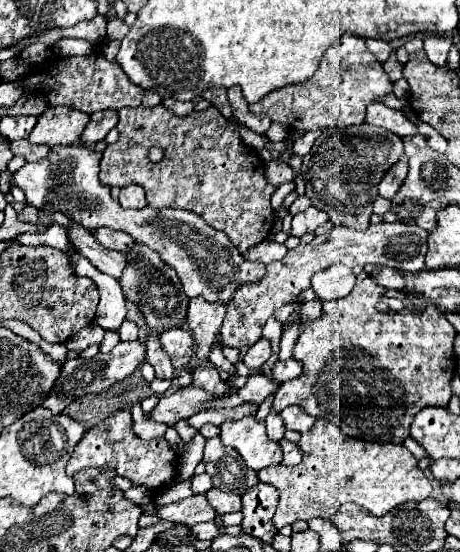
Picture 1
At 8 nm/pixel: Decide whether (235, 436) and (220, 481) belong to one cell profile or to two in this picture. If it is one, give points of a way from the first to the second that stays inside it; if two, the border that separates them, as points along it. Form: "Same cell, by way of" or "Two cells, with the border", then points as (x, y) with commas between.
Two cells, with the border (219, 436), (227, 446), (233, 447), (238, 451), (244, 463), (250, 469), (257, 472)

